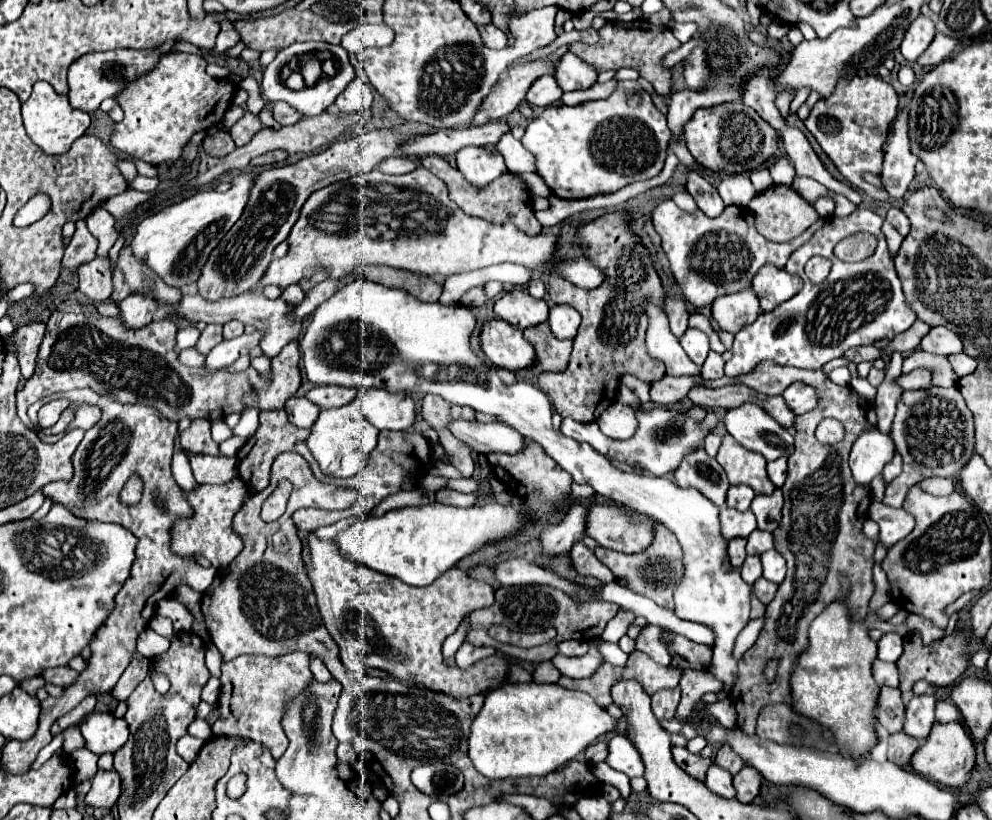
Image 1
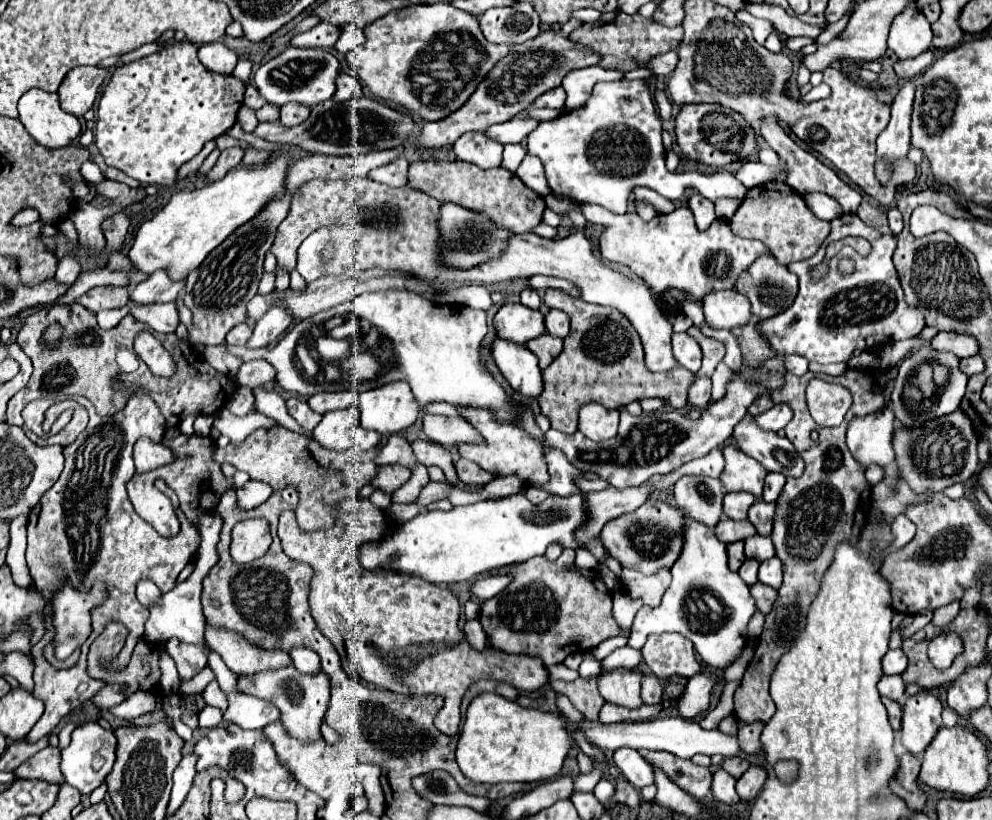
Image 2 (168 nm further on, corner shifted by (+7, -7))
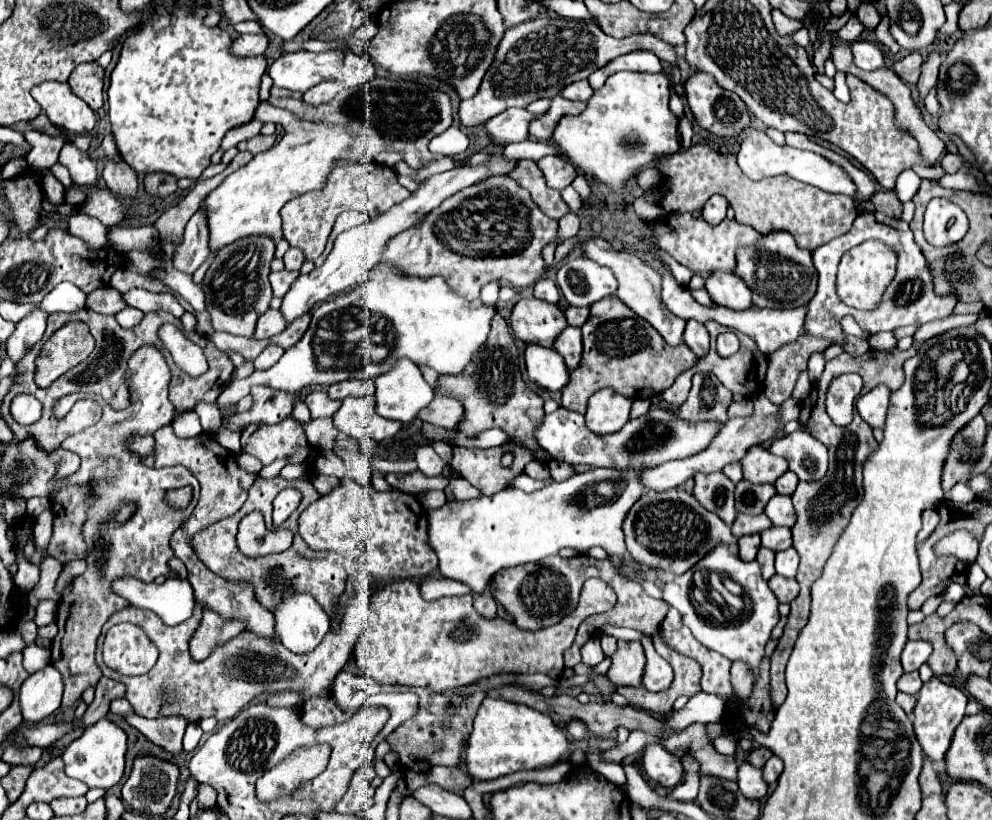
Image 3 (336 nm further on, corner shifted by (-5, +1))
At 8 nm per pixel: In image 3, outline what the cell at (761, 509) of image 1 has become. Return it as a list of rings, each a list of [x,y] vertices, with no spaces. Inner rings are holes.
[[[775,494],[765,506],[765,514],[775,526],[791,528],[795,524],[795,510],[793,510],[793,504],[791,504],[791,496]]]

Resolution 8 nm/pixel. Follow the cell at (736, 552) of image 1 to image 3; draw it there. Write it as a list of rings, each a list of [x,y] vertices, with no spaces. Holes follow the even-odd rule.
[[[751,534],[751,536],[741,536],[739,538],[739,556],[741,556],[741,560],[755,560],[755,556],[757,556],[757,550],[759,550],[759,546],[761,546],[761,538],[759,538],[759,534]]]

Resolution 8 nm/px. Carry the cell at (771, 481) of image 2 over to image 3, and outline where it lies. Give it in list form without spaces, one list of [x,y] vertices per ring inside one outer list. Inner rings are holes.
[[[787,470],[777,482],[775,482],[775,488],[777,488],[777,492],[779,494],[793,494],[795,492],[795,488],[797,488],[797,482],[799,482],[799,478],[791,472],[791,470]]]

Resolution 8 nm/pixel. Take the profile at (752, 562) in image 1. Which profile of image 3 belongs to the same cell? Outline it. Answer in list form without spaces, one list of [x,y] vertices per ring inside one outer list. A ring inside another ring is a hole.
[[[759,548],[757,562],[759,562],[759,566],[761,566],[761,574],[763,574],[763,578],[769,580],[769,578],[775,574],[775,568],[773,568],[775,552],[771,552],[771,550],[767,550],[767,548]]]

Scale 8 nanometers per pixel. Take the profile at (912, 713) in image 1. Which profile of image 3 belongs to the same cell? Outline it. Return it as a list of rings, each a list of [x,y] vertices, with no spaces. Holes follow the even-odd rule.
[[[935,676],[927,684],[923,684],[923,688],[917,694],[917,706],[913,710],[913,714],[915,714],[913,728],[915,728],[917,740],[919,740],[925,756],[929,756],[931,760],[943,760],[943,756],[951,744],[953,732],[965,716],[965,706],[967,706],[967,696],[959,688],[943,684]]]

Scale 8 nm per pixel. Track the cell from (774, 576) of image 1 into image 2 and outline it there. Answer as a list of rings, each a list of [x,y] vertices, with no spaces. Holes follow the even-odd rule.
[[[777,556],[761,562],[761,566],[759,566],[759,582],[767,584],[771,588],[779,588],[781,580],[783,580],[783,570],[781,570],[781,560]]]

